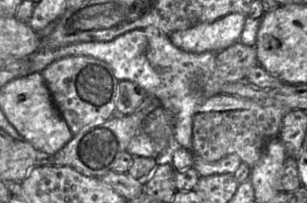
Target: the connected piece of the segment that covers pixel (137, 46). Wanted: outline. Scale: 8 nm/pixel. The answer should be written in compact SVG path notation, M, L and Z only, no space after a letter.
M149 26L126 32L109 42L82 42L56 50L39 50L29 58L29 73L40 73L52 62L69 56L89 56L106 62L119 80L128 80L143 88L147 95L161 101L173 117L173 145L189 151L193 149L193 116L201 103L194 104L197 95L191 92L193 85L206 85L204 97L221 94L225 81L219 78L216 70L217 52L189 53L172 44L169 37L158 28Z

